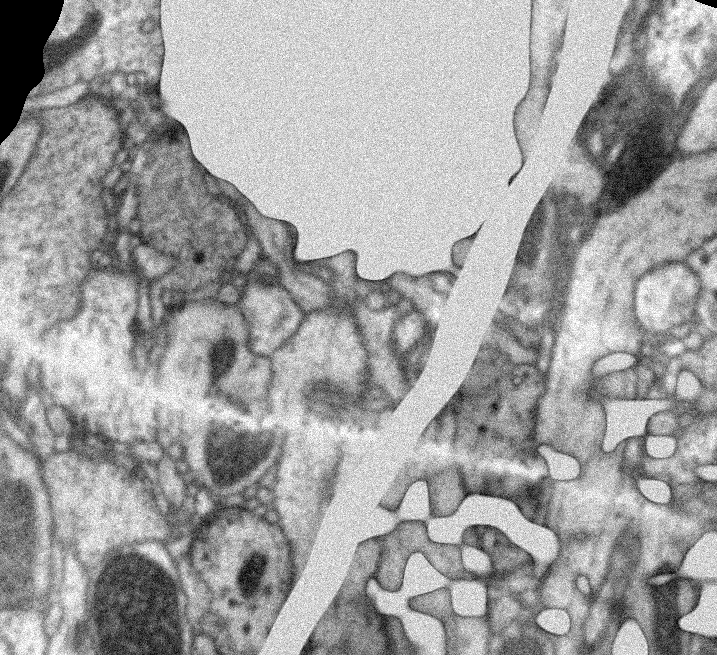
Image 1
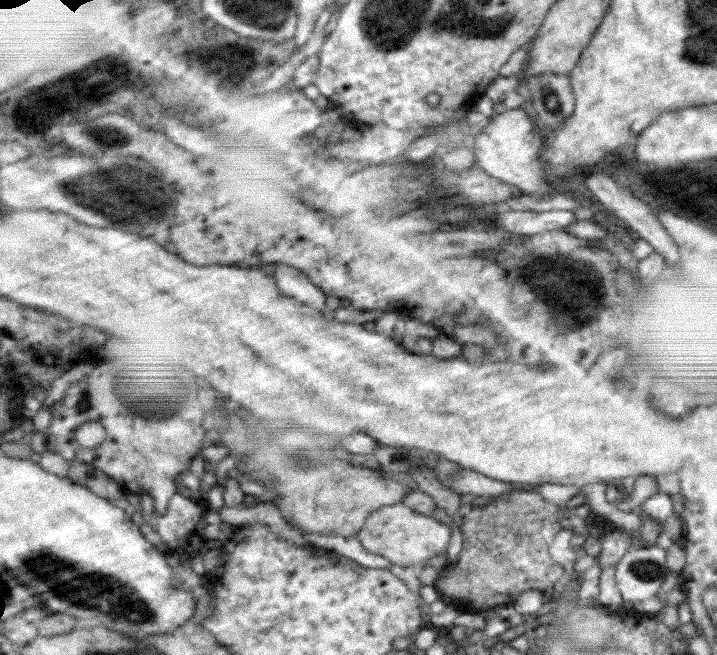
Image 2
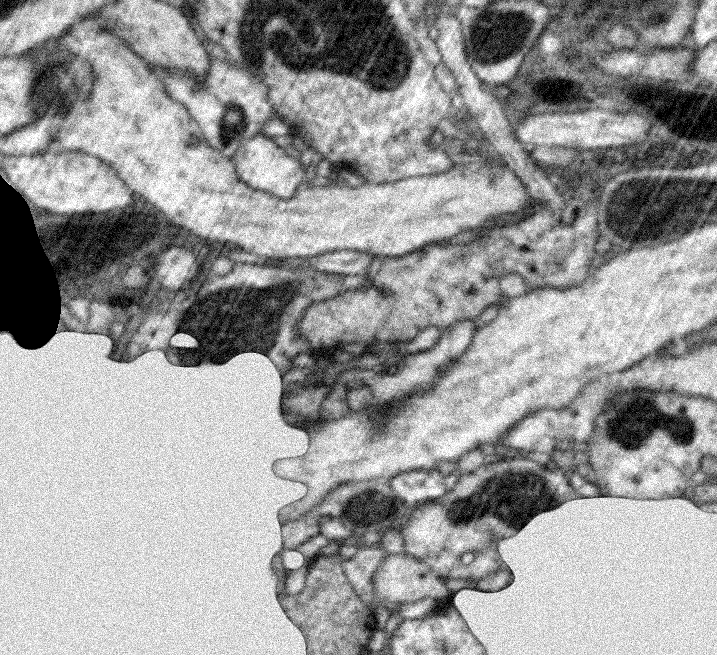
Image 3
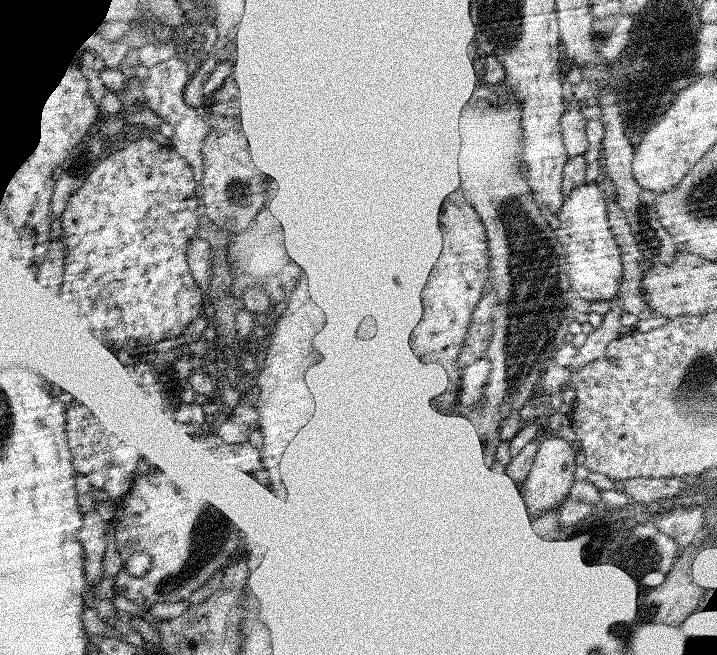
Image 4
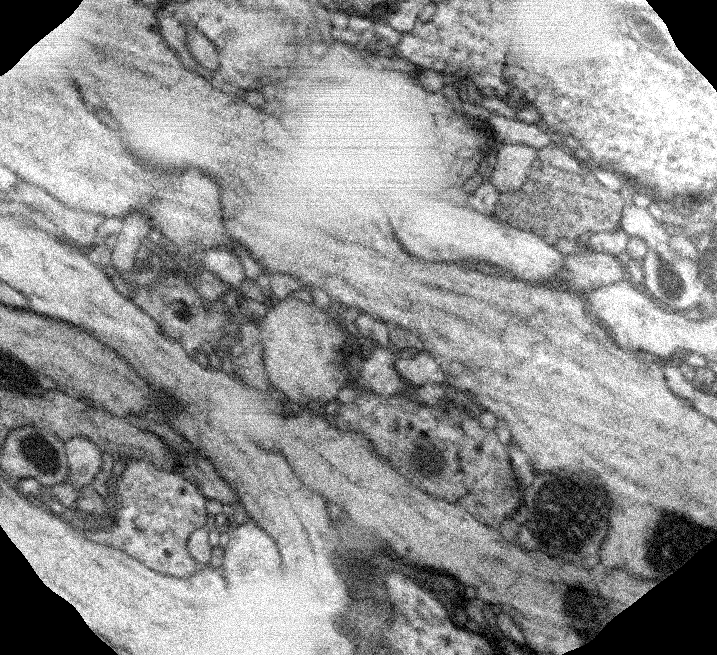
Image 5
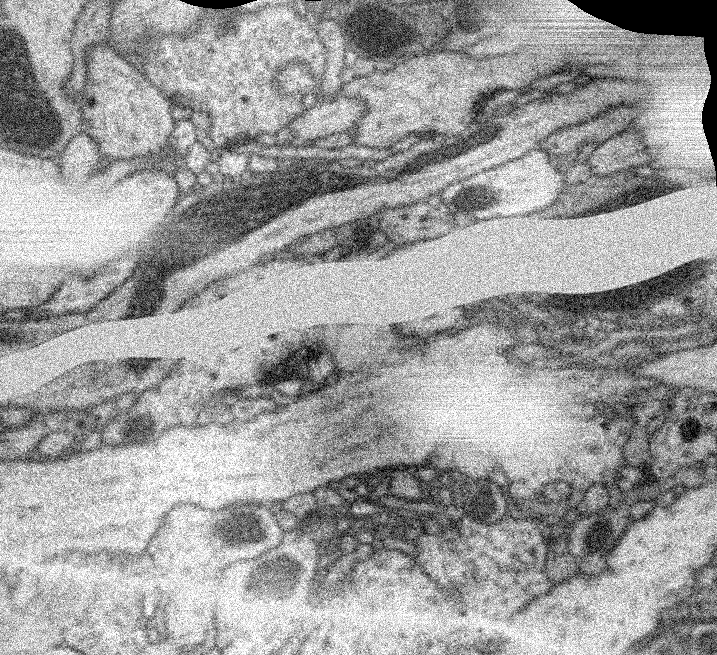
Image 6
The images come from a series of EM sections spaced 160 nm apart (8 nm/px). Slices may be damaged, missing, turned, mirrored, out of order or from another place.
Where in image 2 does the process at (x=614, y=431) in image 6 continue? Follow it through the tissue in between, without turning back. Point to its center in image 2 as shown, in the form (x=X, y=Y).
(x=148, y=406)

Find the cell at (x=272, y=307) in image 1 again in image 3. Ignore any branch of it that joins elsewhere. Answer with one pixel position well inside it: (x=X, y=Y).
(x=415, y=487)

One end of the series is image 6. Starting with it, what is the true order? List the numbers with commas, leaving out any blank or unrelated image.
6, 4, 2, 3, 1, 5

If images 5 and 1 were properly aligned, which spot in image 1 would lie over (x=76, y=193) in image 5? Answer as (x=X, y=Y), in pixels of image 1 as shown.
(x=472, y=646)

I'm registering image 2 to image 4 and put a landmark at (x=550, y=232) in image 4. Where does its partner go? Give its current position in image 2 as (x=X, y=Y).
(x=524, y=218)

